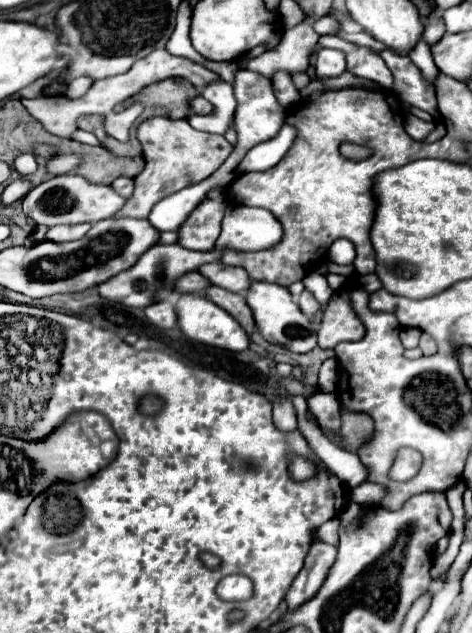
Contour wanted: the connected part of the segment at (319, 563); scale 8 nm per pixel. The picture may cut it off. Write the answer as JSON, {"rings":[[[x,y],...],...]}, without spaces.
{"rings":[[[314,542],[310,546],[310,552],[308,552],[306,562],[304,562],[304,568],[294,578],[290,590],[284,596],[284,600],[288,604],[288,610],[298,608],[300,604],[310,600],[318,592],[318,588],[322,586],[330,566],[336,560],[336,552],[338,552],[338,546],[324,544],[324,542]]]}

